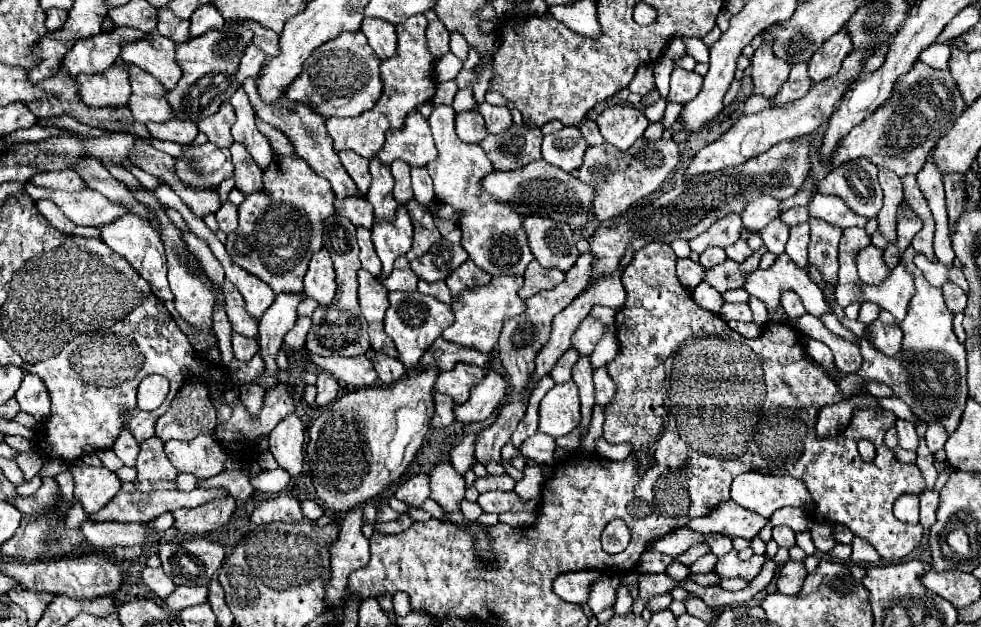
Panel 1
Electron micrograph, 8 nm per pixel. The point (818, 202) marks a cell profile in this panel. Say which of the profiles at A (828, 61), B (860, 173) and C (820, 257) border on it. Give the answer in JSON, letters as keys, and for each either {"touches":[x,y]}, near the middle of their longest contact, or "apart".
{"A":"apart","B":{"touches":[844,203]},"C":{"touches":[827,222]}}

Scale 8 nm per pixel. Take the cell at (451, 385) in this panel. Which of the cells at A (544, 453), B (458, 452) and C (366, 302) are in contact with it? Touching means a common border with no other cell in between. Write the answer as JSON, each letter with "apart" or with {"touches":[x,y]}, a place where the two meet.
{"A":"apart","B":"apart","C":"apart"}

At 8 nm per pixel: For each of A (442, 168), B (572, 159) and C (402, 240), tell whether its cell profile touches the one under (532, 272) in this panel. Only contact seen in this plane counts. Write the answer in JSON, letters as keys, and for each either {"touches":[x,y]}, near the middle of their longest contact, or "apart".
{"A":{"touches":[527,267]},"B":"apart","C":"apart"}

